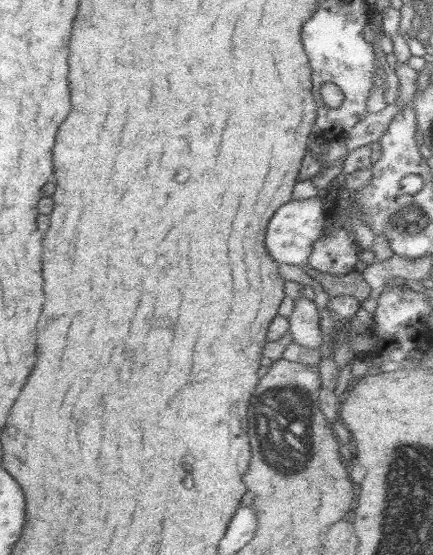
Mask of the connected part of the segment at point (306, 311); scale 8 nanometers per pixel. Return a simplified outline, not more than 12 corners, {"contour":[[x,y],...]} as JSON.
{"contour":[[309,290],[288,318],[293,341],[320,348],[319,311]]}

